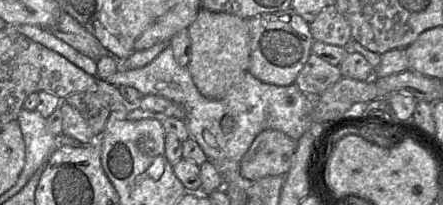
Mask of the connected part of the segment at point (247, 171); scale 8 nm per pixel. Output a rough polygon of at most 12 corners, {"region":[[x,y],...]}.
{"region":[[262,131],[241,160],[242,177],[286,175],[297,141]]}

